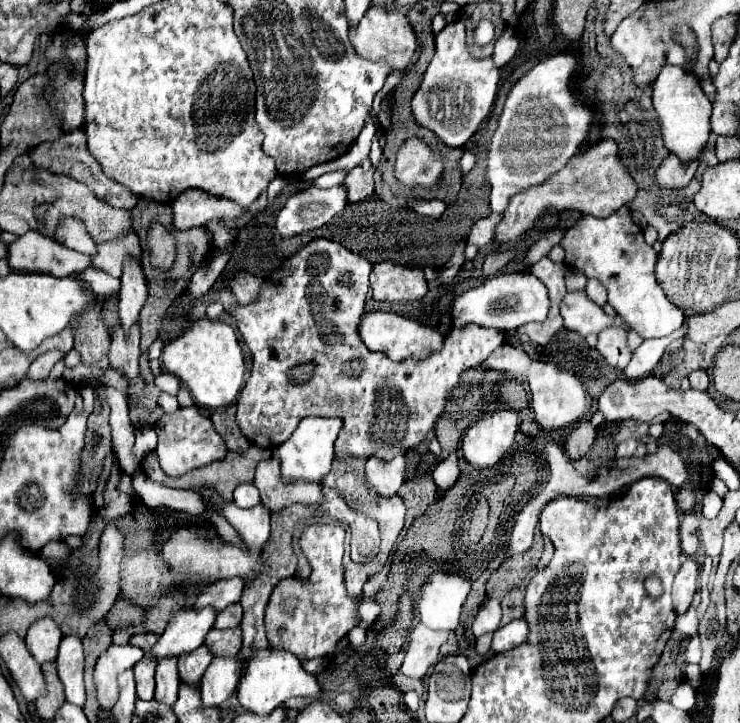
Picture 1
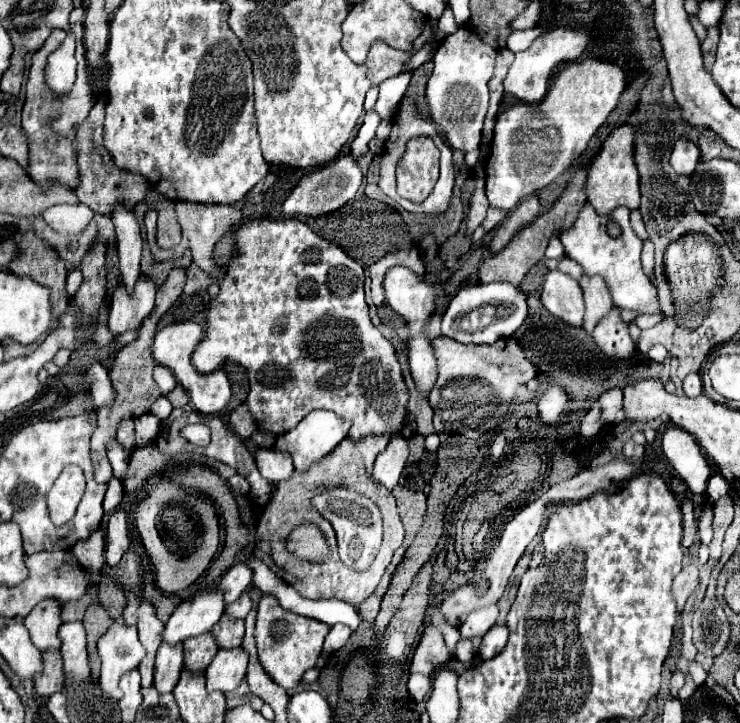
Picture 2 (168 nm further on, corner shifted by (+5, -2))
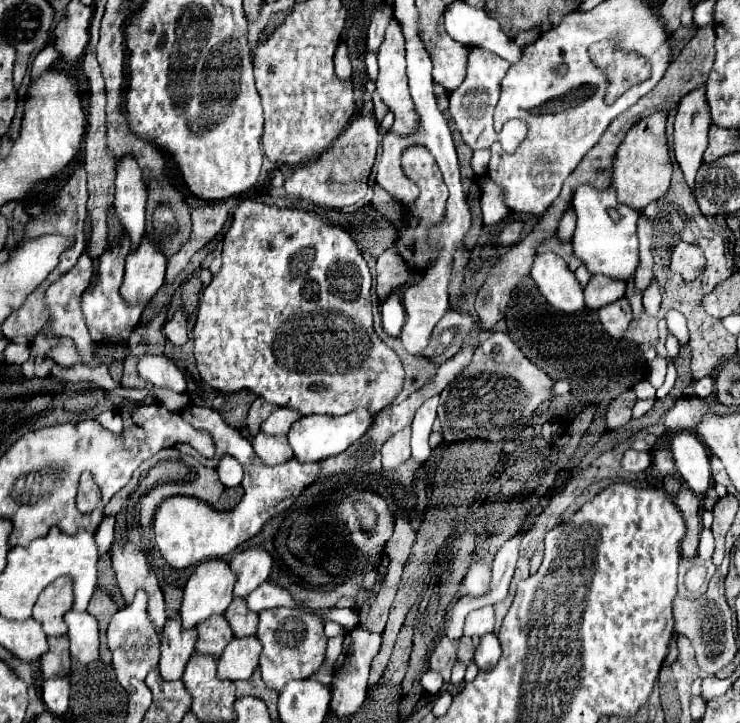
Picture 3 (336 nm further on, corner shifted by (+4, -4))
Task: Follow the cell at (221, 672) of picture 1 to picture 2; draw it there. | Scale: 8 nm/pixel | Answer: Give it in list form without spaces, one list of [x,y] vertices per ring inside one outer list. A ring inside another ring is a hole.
[[[244,648],[218,650],[212,664],[206,668],[206,688],[230,692],[234,690],[246,676],[248,652]]]

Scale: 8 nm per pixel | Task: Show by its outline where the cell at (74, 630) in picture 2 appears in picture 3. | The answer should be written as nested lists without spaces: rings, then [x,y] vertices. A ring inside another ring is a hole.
[[[69,610],[65,614],[65,624],[69,626],[71,658],[81,664],[91,664],[99,660],[99,626],[97,620],[87,612]]]

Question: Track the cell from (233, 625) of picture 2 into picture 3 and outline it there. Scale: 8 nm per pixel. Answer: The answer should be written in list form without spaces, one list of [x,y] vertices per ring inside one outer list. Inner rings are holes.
[[[235,598],[229,604],[229,608],[225,610],[225,620],[229,622],[229,626],[237,638],[253,636],[257,630],[257,614],[247,610],[243,598]]]

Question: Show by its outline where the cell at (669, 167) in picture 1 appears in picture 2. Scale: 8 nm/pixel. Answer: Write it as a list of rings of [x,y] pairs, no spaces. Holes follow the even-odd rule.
[[[678,138],[670,156],[670,164],[676,172],[690,176],[700,160],[700,150],[690,138]]]

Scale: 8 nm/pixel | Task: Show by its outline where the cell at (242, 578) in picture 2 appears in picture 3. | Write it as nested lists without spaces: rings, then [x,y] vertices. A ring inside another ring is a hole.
[[[251,548],[239,552],[231,560],[231,570],[237,576],[233,596],[235,598],[249,596],[259,584],[263,584],[269,578],[271,568],[273,568],[273,556],[267,550]]]

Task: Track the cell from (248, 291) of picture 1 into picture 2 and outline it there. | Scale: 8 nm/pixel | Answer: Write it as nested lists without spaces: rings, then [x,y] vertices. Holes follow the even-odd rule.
[[[176,202],[176,216],[178,216],[178,224],[182,228],[182,242],[178,246],[174,246],[172,250],[160,250],[158,244],[156,244],[156,210],[148,210],[146,216],[144,216],[144,222],[146,222],[146,228],[148,228],[148,242],[150,242],[150,248],[152,248],[152,254],[156,260],[166,260],[166,258],[172,258],[172,256],[182,256],[182,252],[186,248],[190,248],[192,252],[192,260],[194,264],[198,264],[202,270],[206,270],[208,274],[212,274],[212,278],[218,278],[218,266],[216,262],[212,260],[212,250],[214,250],[214,244],[228,232],[234,232],[238,228],[238,224],[242,222],[242,212],[234,206],[228,206],[228,204],[194,204],[194,202]]]

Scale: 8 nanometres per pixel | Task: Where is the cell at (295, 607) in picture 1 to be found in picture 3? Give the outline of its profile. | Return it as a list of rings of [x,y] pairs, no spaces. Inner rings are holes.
[[[293,608],[263,610],[259,614],[259,626],[255,636],[263,644],[263,652],[259,658],[259,670],[263,682],[277,692],[281,692],[283,686],[293,680],[305,680],[313,676],[323,664],[327,636],[323,634],[323,622],[315,616],[299,614]]]

